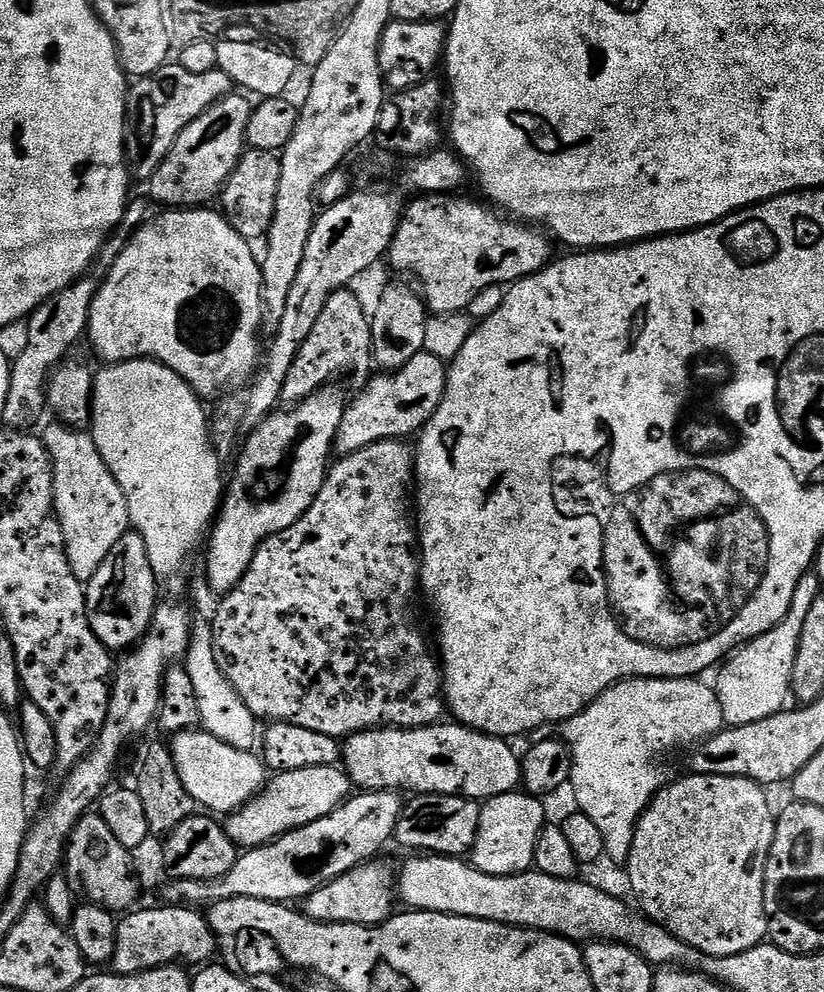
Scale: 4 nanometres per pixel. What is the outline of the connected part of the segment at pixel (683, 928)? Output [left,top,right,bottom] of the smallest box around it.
[626,774,776,956]

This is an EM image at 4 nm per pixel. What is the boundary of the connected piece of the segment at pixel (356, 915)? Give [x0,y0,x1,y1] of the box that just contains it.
[303,862,394,926]

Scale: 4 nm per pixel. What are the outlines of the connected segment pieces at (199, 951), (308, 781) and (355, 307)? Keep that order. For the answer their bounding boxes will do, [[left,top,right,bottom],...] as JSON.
[[110,906,217,976],[227,764,353,850],[281,290,373,406]]

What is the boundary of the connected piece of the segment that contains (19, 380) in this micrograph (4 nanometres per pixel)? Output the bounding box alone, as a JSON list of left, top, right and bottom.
[2,278,97,430]

